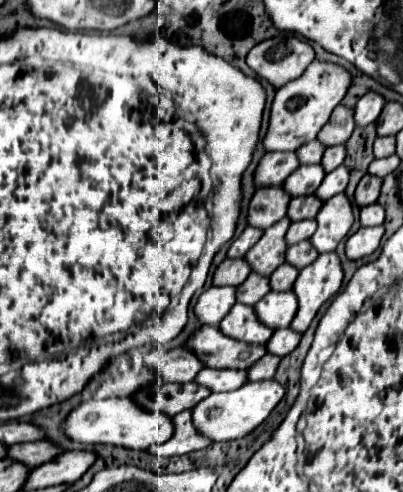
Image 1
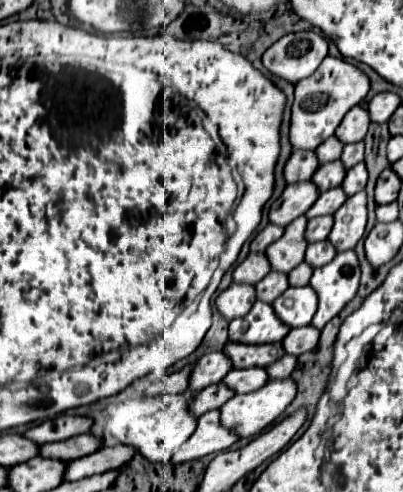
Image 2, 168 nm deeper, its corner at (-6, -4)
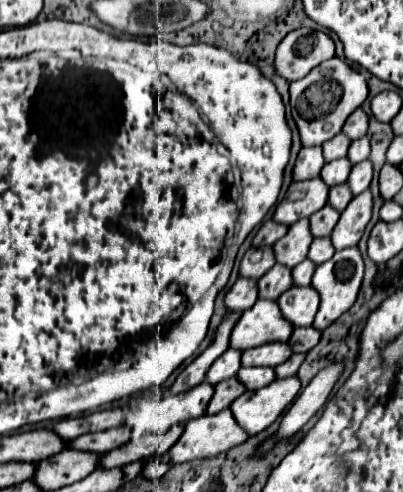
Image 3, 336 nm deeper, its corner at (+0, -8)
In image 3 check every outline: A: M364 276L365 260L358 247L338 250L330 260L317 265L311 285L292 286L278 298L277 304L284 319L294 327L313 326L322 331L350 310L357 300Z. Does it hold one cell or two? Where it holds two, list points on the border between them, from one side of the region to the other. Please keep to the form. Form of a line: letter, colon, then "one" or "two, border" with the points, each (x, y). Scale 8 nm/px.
A: two, border (310, 285), (317, 291), (319, 296), (318, 309), (312, 322), (313, 325)

